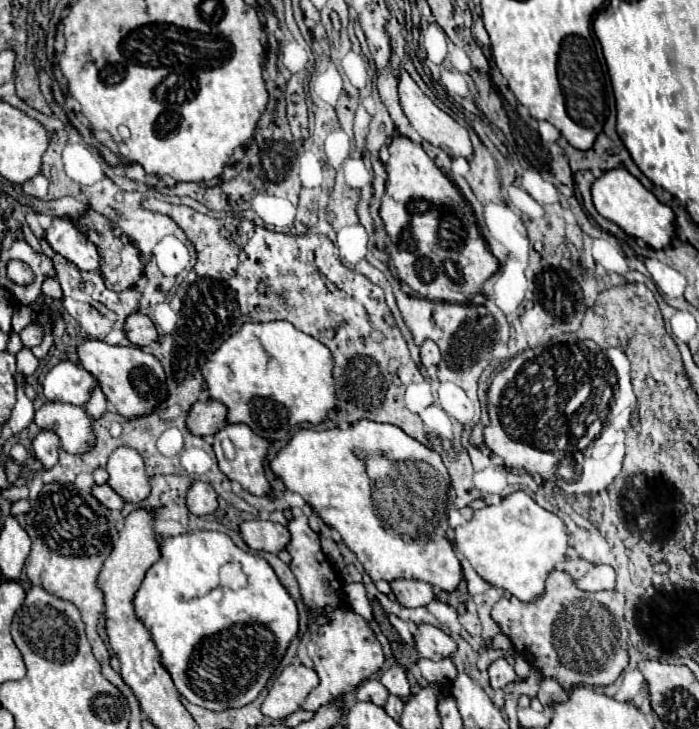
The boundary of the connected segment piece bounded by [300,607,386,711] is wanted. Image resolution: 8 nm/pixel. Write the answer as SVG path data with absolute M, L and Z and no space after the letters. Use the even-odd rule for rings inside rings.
M328 607L326 613L330 615L330 623L320 627L316 625L314 619L310 619L310 639L300 645L302 661L312 661L312 669L320 677L320 685L308 695L304 703L304 709L308 711L316 711L326 701L340 697L350 689L358 687L362 681L374 677L386 661L382 653L382 645L370 631L364 617L354 613L350 607L338 607L338 609ZM316 643L318 643L318 649L314 649Z

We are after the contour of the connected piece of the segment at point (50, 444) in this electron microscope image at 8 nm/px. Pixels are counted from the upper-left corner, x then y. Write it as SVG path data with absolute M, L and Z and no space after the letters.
M40 429L38 435L32 439L32 449L36 459L42 461L44 469L50 469L58 461L60 437L54 433L54 429Z

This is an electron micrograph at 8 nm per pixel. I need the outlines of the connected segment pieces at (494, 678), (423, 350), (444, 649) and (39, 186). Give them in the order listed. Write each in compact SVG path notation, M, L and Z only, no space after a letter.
M498 659L490 665L488 669L488 675L490 675L490 685L494 689L502 689L506 687L508 683L514 683L516 681L516 673L514 673L514 667L506 661L506 659Z
M426 339L420 347L420 359L422 359L422 365L428 369L432 365L438 365L440 363L440 349L434 341Z
M420 625L418 635L416 635L416 649L426 659L442 661L446 657L452 657L458 647L452 641L452 637L446 635L442 629L434 625Z
M38 173L36 177L28 179L28 181L22 185L22 189L24 189L26 195L34 195L34 197L38 197L38 199L44 199L44 197L46 197L46 191L48 191L48 179L46 179L42 173Z

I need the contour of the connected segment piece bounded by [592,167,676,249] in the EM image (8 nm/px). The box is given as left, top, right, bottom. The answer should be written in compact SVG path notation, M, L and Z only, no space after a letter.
M610 169L602 177L596 179L592 185L592 199L598 209L598 213L610 221L614 221L620 229L624 229L628 235L634 235L636 239L646 241L652 249L664 249L670 245L674 237L674 211L660 203L634 175L630 175L626 169Z

